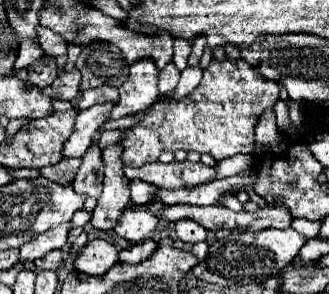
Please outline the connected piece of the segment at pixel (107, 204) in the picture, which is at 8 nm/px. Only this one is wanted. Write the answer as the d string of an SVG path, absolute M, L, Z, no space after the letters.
M117 143L103 151L103 165L105 165L103 193L97 199L91 225L99 231L109 231L117 225L123 209L127 209L131 203L129 201L129 179L121 175L123 161L121 161L121 149L117 149Z

